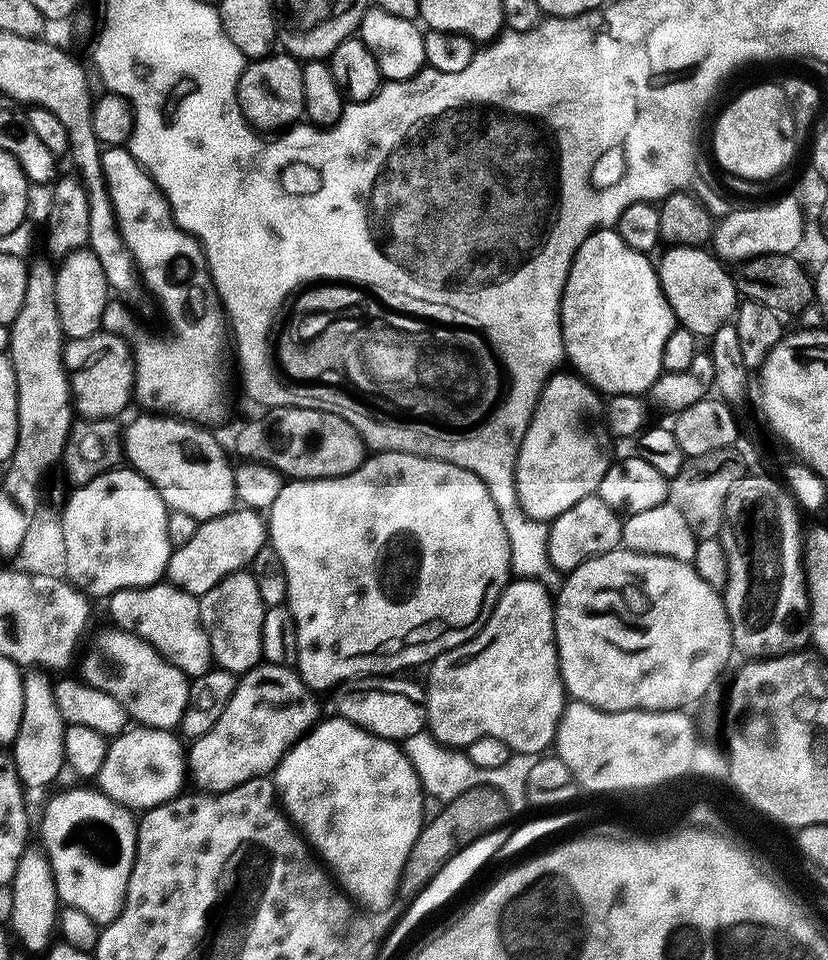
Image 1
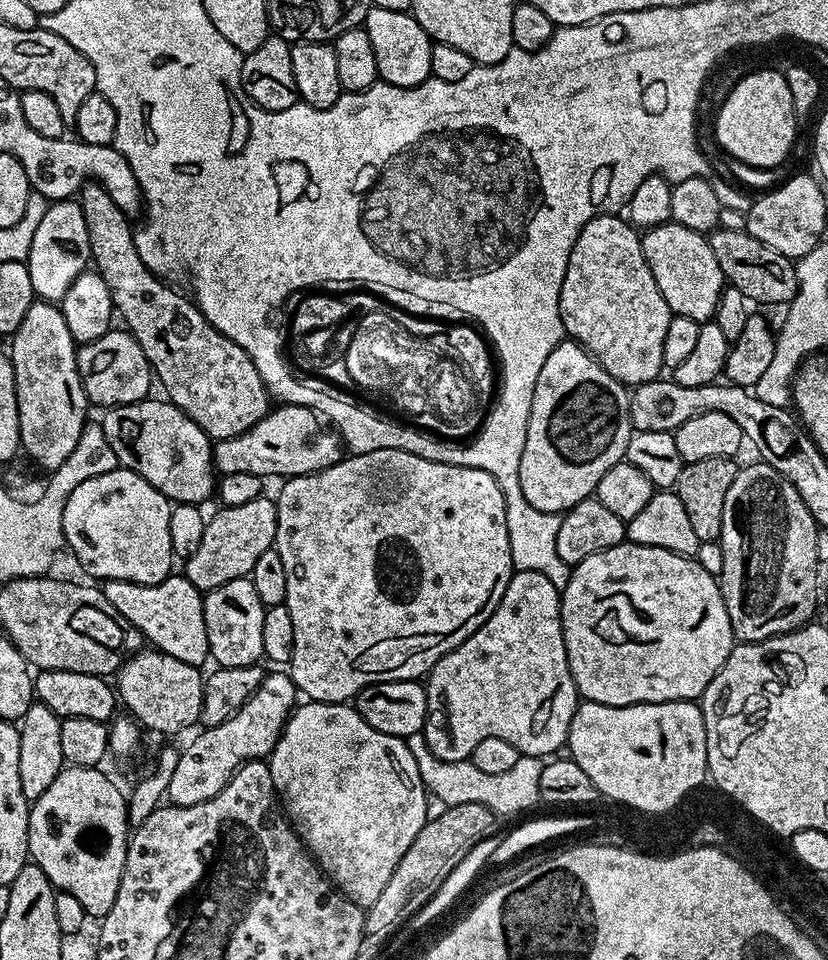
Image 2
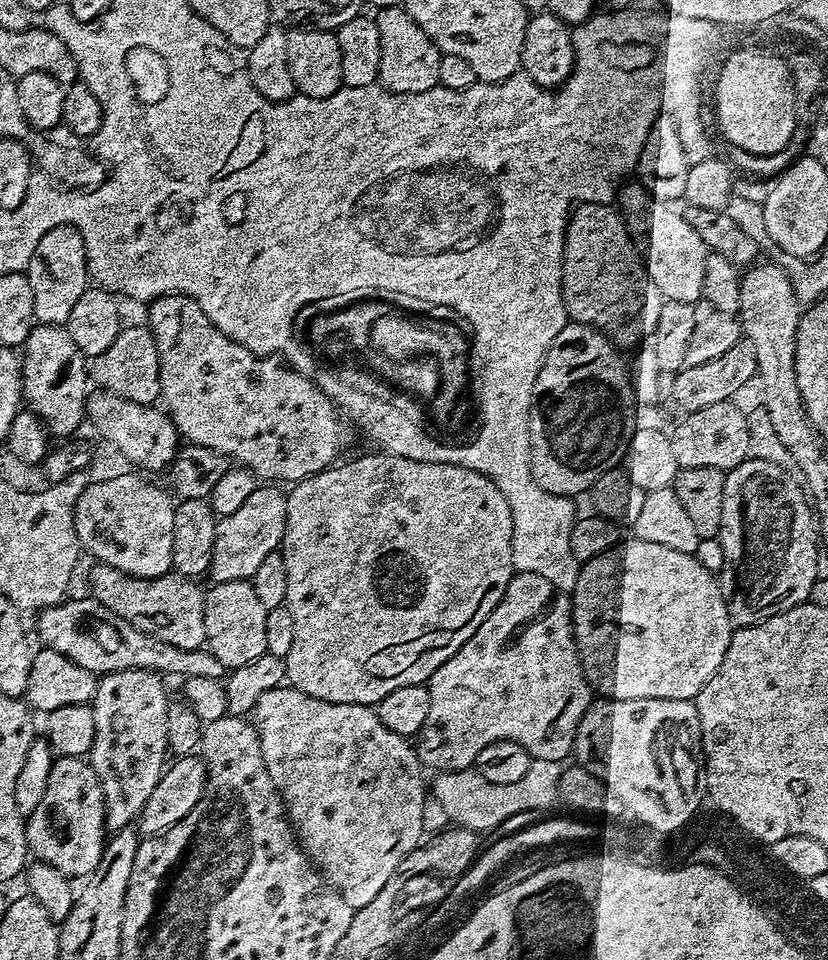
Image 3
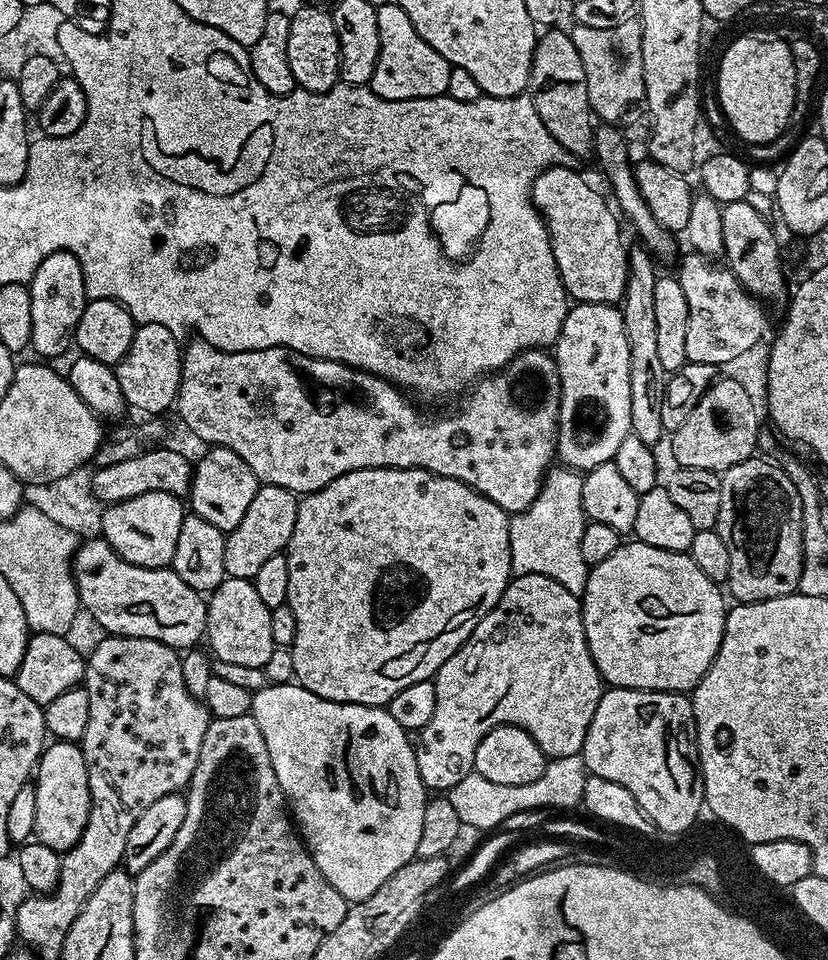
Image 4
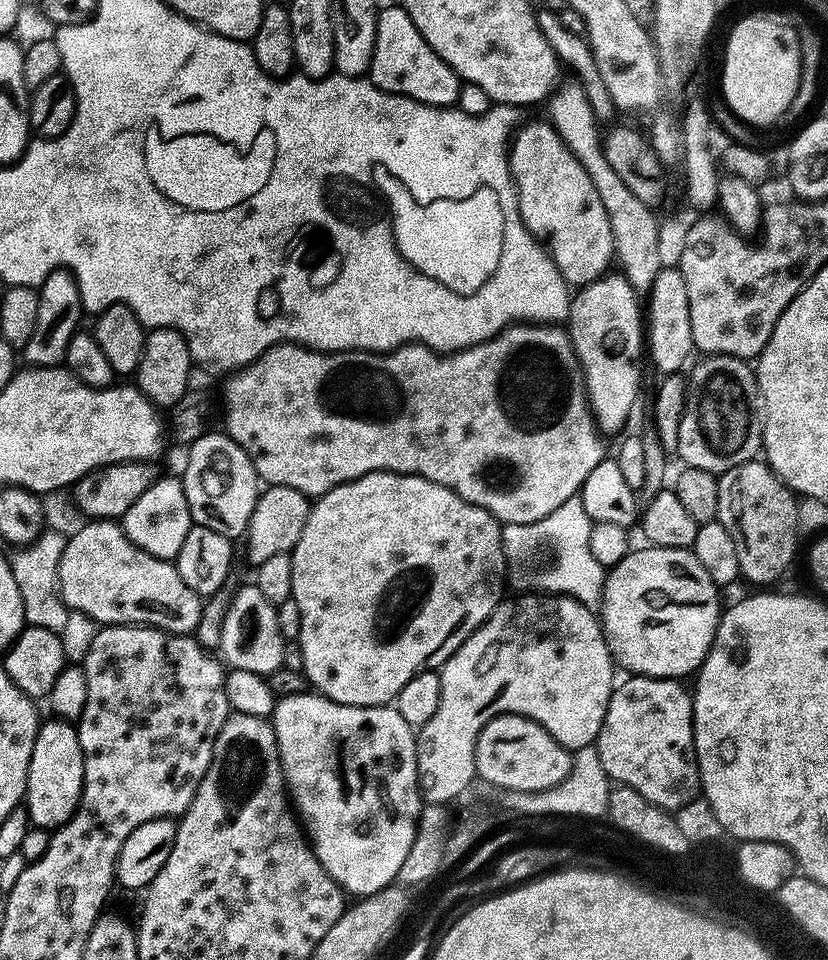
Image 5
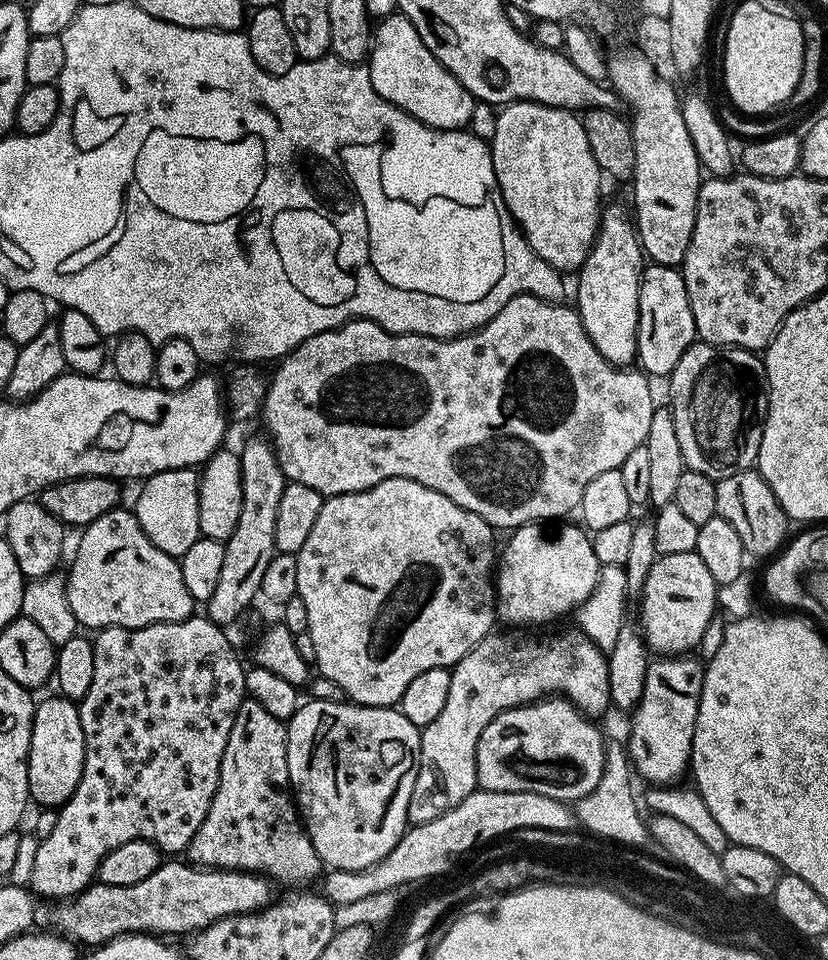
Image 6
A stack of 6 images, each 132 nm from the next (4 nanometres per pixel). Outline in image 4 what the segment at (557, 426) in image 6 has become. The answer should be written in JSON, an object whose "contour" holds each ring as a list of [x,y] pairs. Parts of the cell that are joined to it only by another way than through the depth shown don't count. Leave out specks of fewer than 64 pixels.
{"contour":[[[192,338],[189,344],[185,343],[180,358],[182,372],[180,385],[176,395],[174,412],[180,415],[180,420],[200,440],[205,440],[205,445],[217,448],[229,448],[254,470],[257,480],[261,485],[273,484],[282,486],[286,490],[297,494],[307,494],[322,490],[334,478],[342,478],[342,474],[354,470],[366,470],[367,468],[421,468],[427,472],[433,472],[446,478],[454,478],[466,486],[470,486],[478,492],[490,498],[502,510],[509,514],[525,512],[538,498],[541,488],[544,487],[546,477],[549,475],[548,463],[554,460],[556,450],[556,419],[560,409],[560,375],[556,365],[556,357],[551,351],[542,348],[527,348],[525,352],[519,352],[499,372],[489,372],[480,377],[471,385],[468,397],[464,405],[457,412],[449,416],[423,416],[410,401],[405,393],[389,380],[383,380],[381,376],[375,376],[372,372],[364,372],[360,368],[352,368],[349,364],[339,364],[333,360],[318,360],[314,356],[304,356],[301,352],[293,352],[291,348],[263,348],[262,350],[250,350],[249,352],[224,352],[221,348],[210,346],[210,342],[199,338]]]}

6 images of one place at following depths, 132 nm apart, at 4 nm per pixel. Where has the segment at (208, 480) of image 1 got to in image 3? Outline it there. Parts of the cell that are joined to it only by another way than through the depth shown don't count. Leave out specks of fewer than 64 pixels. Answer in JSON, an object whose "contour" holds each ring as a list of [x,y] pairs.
{"contour":[[[104,388],[89,391],[84,415],[103,443],[126,454],[133,469],[143,470],[145,473],[160,472],[163,468],[165,471],[182,444],[182,437],[167,411],[150,404],[135,404],[126,398],[118,398],[118,394],[110,394]]]}

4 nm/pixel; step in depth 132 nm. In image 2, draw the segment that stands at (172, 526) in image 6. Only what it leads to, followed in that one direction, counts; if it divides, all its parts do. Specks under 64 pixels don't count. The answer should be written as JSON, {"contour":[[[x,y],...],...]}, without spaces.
{"contour":[[[118,466],[74,486],[62,514],[64,538],[77,562],[96,582],[125,580],[131,584],[157,584],[174,572],[170,546],[172,509],[168,497],[150,486],[146,478]]]}

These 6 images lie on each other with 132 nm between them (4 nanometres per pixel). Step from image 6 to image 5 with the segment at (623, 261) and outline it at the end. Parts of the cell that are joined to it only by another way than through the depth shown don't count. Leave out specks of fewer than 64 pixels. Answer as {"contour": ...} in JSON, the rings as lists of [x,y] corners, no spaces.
{"contour":[[[605,274],[577,292],[568,305],[566,331],[584,378],[592,418],[601,433],[609,434],[627,422],[640,392],[636,351],[642,348],[642,306],[636,302],[638,294],[630,282],[619,274]]]}

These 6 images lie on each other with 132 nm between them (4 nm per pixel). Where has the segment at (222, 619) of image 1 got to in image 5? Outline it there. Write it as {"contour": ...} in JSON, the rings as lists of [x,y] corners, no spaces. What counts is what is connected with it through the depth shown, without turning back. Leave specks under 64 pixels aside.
{"contour":[[[248,582],[232,592],[232,601],[228,603],[222,622],[222,638],[218,649],[223,663],[229,669],[250,670],[250,674],[268,678],[271,677],[271,672],[281,671],[285,667],[283,662],[285,640],[278,630],[276,610],[277,605],[262,598],[262,590],[258,590],[255,582]]]}

